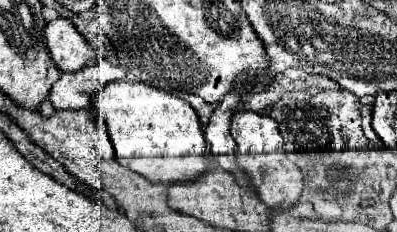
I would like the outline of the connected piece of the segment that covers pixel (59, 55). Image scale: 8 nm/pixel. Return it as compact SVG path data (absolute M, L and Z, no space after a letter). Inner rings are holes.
M56 18L42 28L44 46L62 72L76 72L96 58L90 44L78 34L68 18Z

